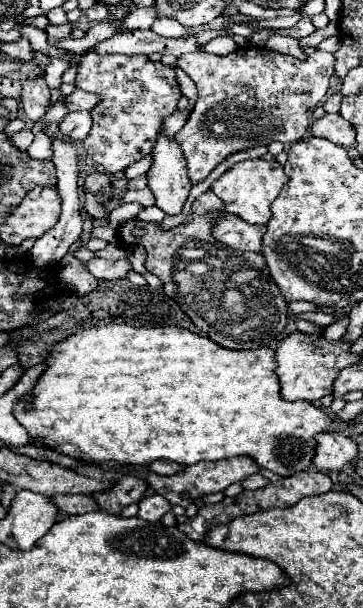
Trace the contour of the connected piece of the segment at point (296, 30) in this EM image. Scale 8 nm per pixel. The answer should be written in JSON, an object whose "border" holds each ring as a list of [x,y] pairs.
{"border":[[[303,16],[293,28],[275,30],[277,34],[293,36],[293,38],[303,38],[303,36],[309,36],[309,34],[313,34],[313,32],[315,32],[315,26],[311,24],[311,18],[309,18],[309,16]]]}

